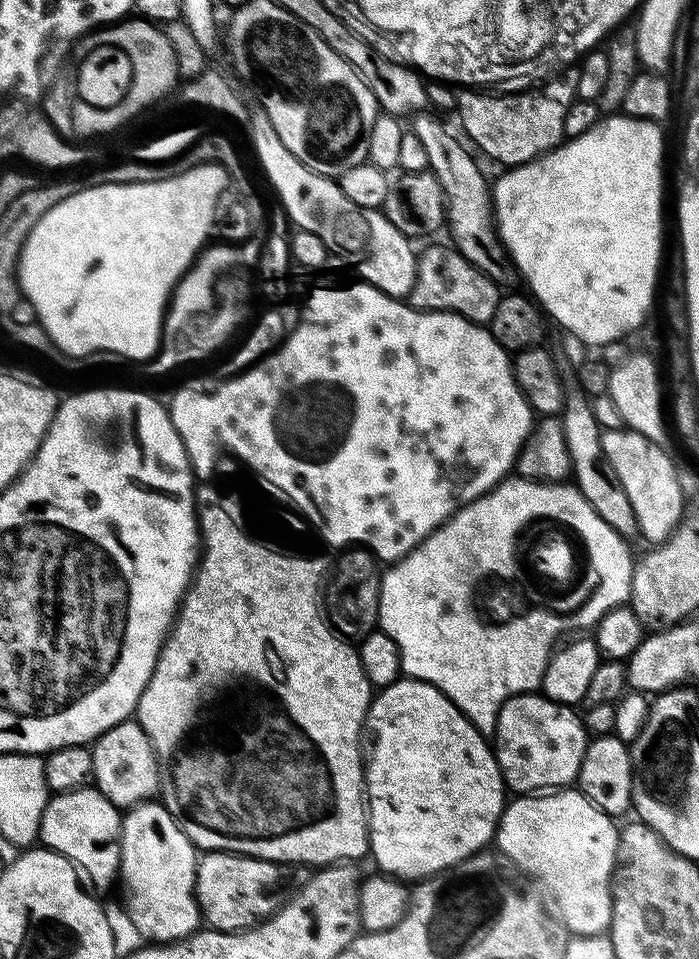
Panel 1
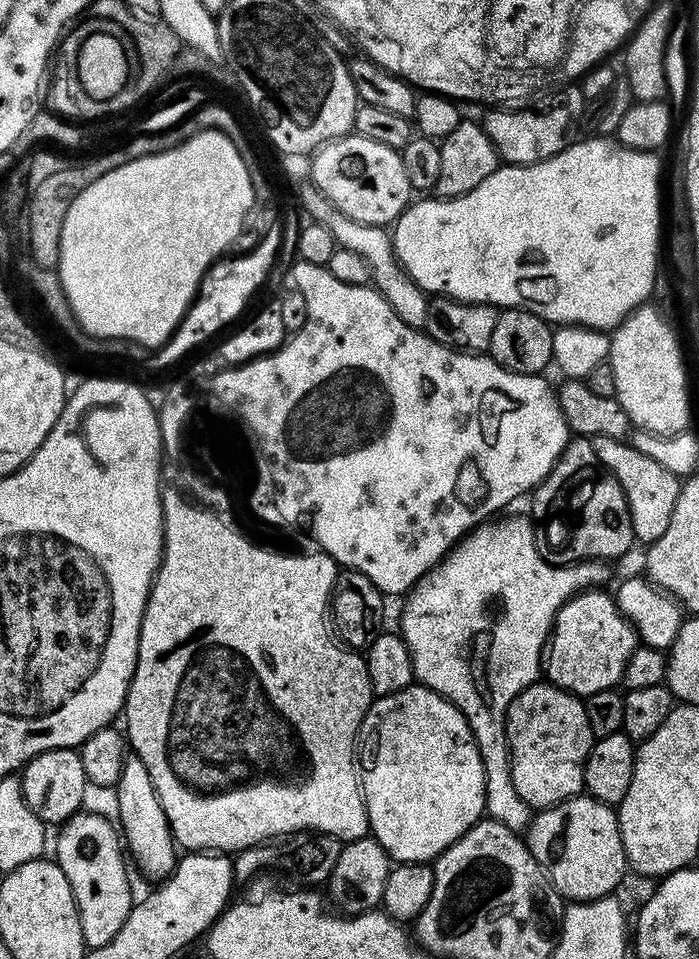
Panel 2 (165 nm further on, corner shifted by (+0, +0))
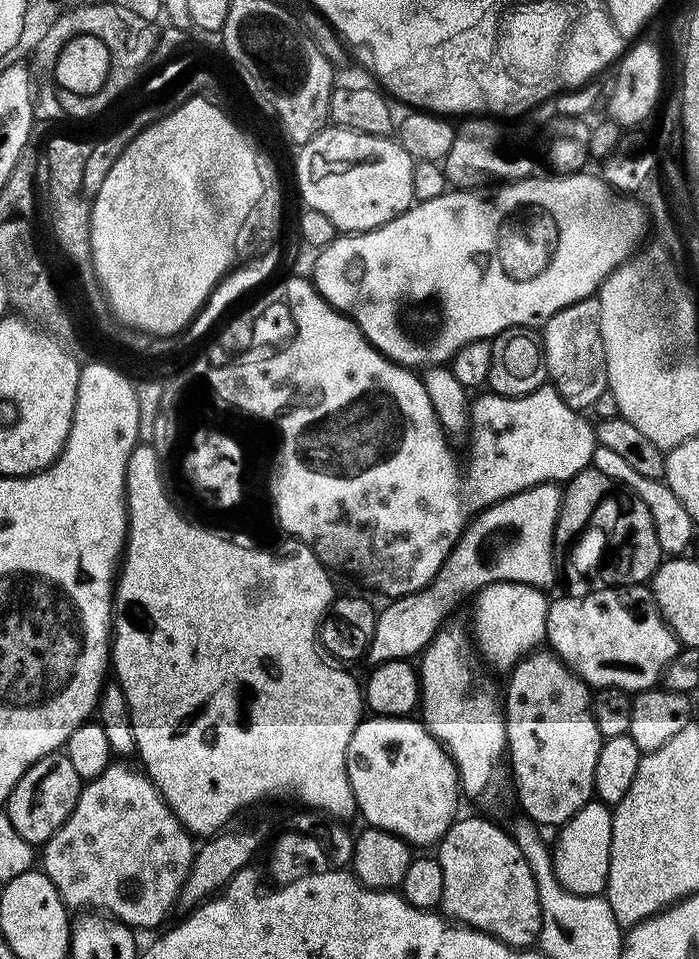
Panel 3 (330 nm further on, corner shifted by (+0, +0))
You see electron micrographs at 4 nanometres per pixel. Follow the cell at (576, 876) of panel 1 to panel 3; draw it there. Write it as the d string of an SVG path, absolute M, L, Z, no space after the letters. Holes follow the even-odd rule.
M590 802L574 814L565 824L559 825L556 844L551 845L552 869L560 885L568 892L579 896L598 896L608 887L608 871L610 870L610 842L612 841L612 808L599 802Z

